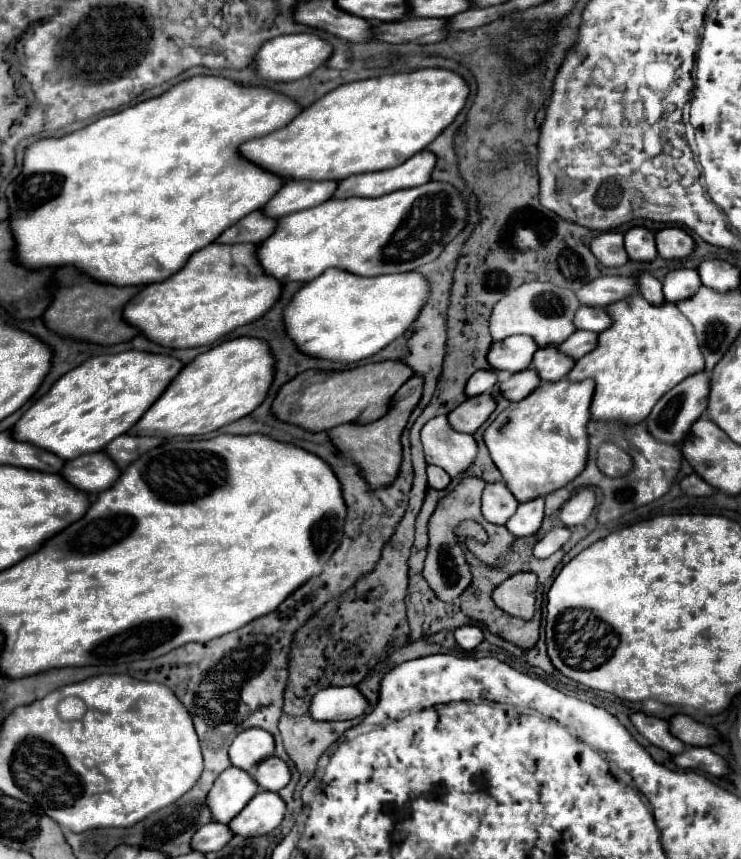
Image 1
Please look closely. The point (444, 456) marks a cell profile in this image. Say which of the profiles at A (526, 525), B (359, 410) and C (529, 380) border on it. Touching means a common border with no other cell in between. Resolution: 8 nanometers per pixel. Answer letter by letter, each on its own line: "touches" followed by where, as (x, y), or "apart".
A: apart
B: apart
C: apart

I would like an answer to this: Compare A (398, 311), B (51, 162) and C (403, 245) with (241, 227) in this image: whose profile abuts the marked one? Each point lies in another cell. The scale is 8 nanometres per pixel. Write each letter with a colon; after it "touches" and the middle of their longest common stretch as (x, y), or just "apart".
A: apart
B: touches (235, 222)
C: touches (270, 233)

